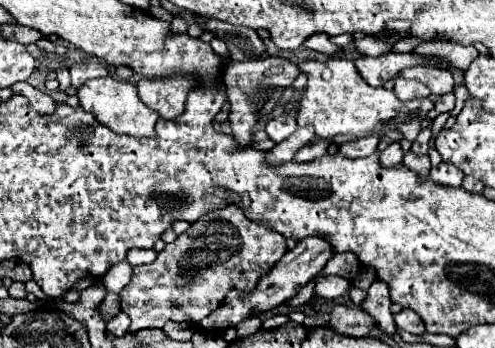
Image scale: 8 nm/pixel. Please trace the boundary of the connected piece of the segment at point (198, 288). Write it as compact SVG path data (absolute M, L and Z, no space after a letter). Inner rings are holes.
M226 205L222 209L214 209L214 213L206 213L202 221L190 223L190 229L176 237L174 243L168 243L150 265L134 267L134 275L130 283L120 293L122 311L130 317L132 325L130 331L146 329L146 327L164 327L168 321L186 321L198 323L208 313L216 311L230 289L238 291L252 291L260 277L270 273L270 269L284 257L286 253L286 239L258 223L252 223L238 205Z

